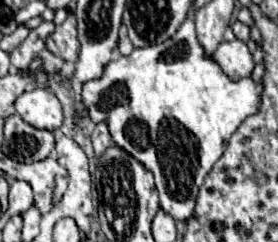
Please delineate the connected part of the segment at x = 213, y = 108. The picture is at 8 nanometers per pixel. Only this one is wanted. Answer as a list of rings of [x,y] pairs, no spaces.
[[[188,18],[174,38],[146,46],[134,48],[130,56],[120,56],[110,60],[102,72],[100,80],[88,80],[82,84],[82,104],[88,108],[88,116],[94,124],[106,122],[112,142],[134,156],[148,172],[154,174],[154,184],[160,194],[160,208],[178,222],[188,222],[194,212],[198,190],[214,166],[214,162],[226,150],[226,144],[238,124],[258,112],[262,86],[252,78],[242,78],[238,82],[228,80],[228,76],[218,68],[218,64],[202,52],[196,40],[194,20]]]

